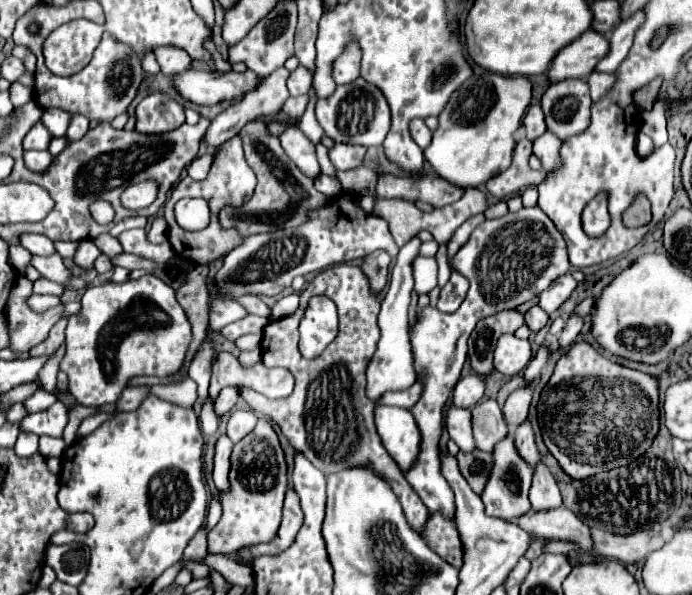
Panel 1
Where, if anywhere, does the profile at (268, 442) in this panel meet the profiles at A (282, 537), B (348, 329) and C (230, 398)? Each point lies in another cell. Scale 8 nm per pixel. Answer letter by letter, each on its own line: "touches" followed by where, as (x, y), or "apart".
A: touches (277, 528)
B: touches (266, 418)
C: apart

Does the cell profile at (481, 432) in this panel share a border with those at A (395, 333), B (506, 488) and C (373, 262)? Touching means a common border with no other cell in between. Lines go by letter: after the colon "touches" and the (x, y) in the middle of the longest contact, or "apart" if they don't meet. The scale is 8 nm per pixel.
A: apart
B: touches (499, 440)
C: apart

